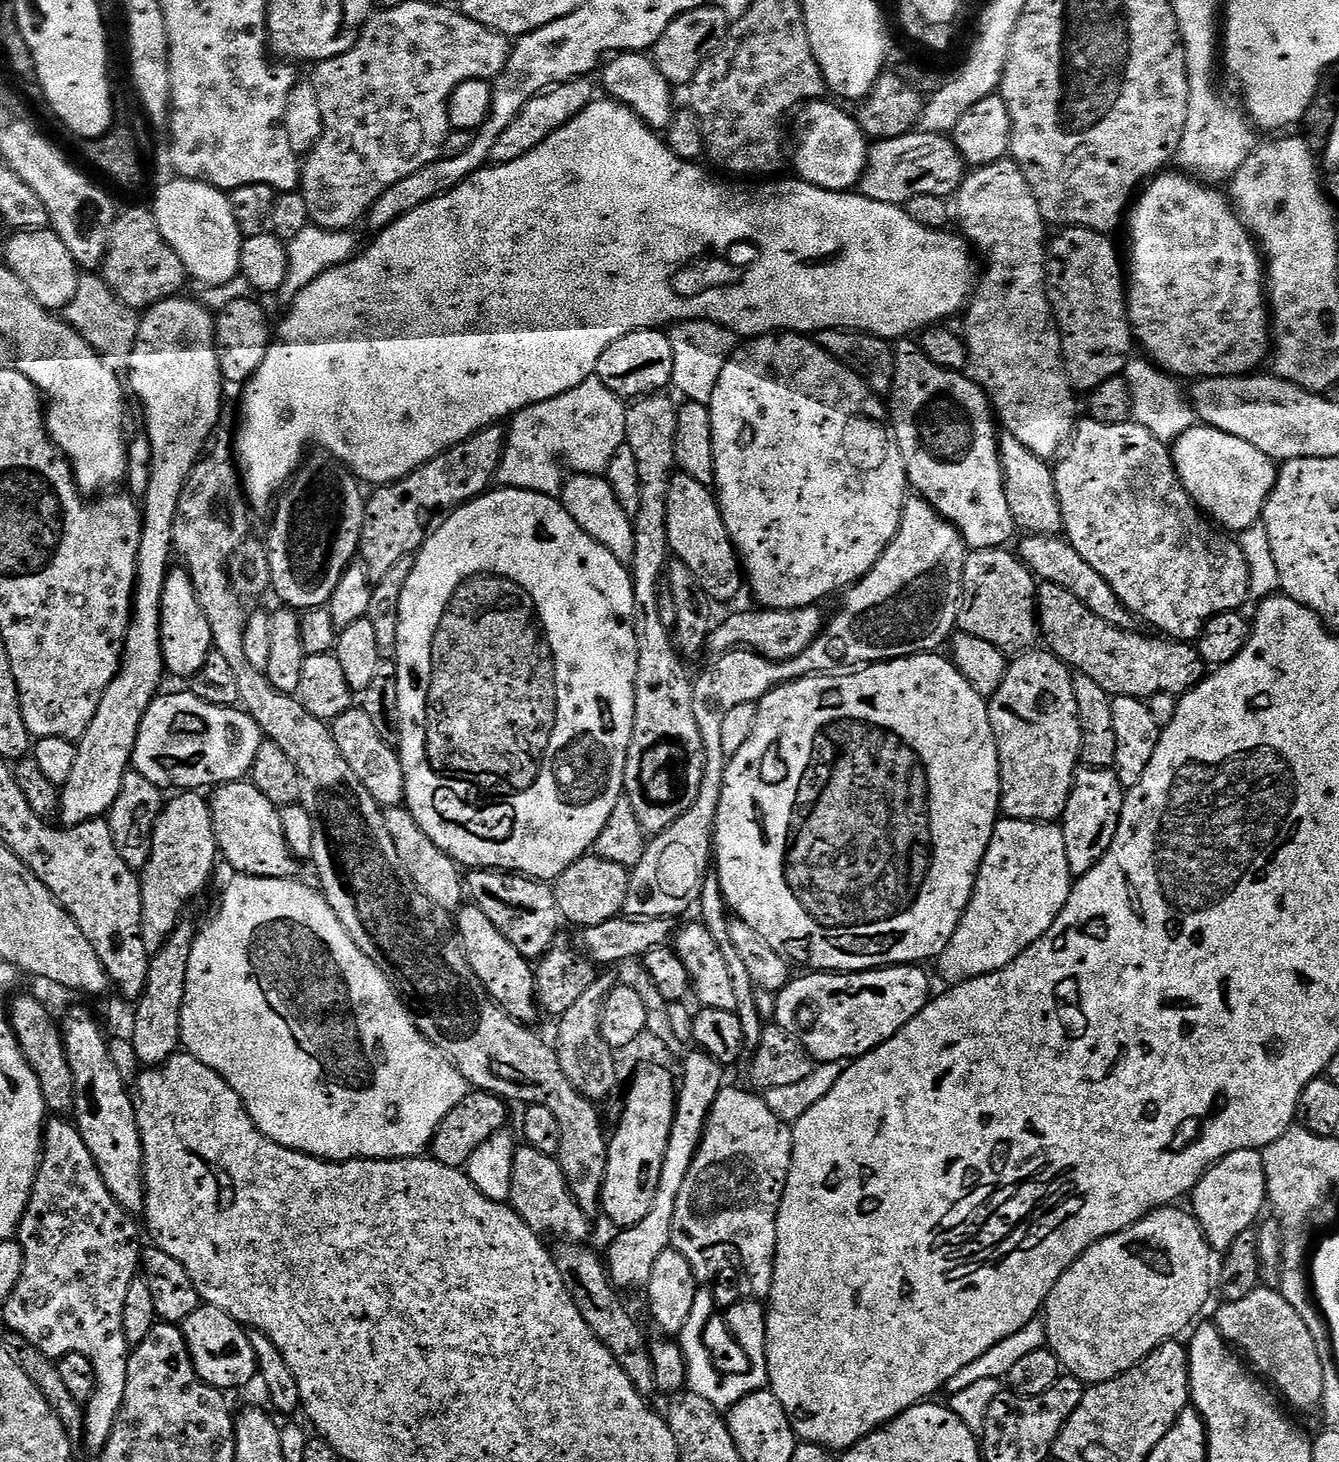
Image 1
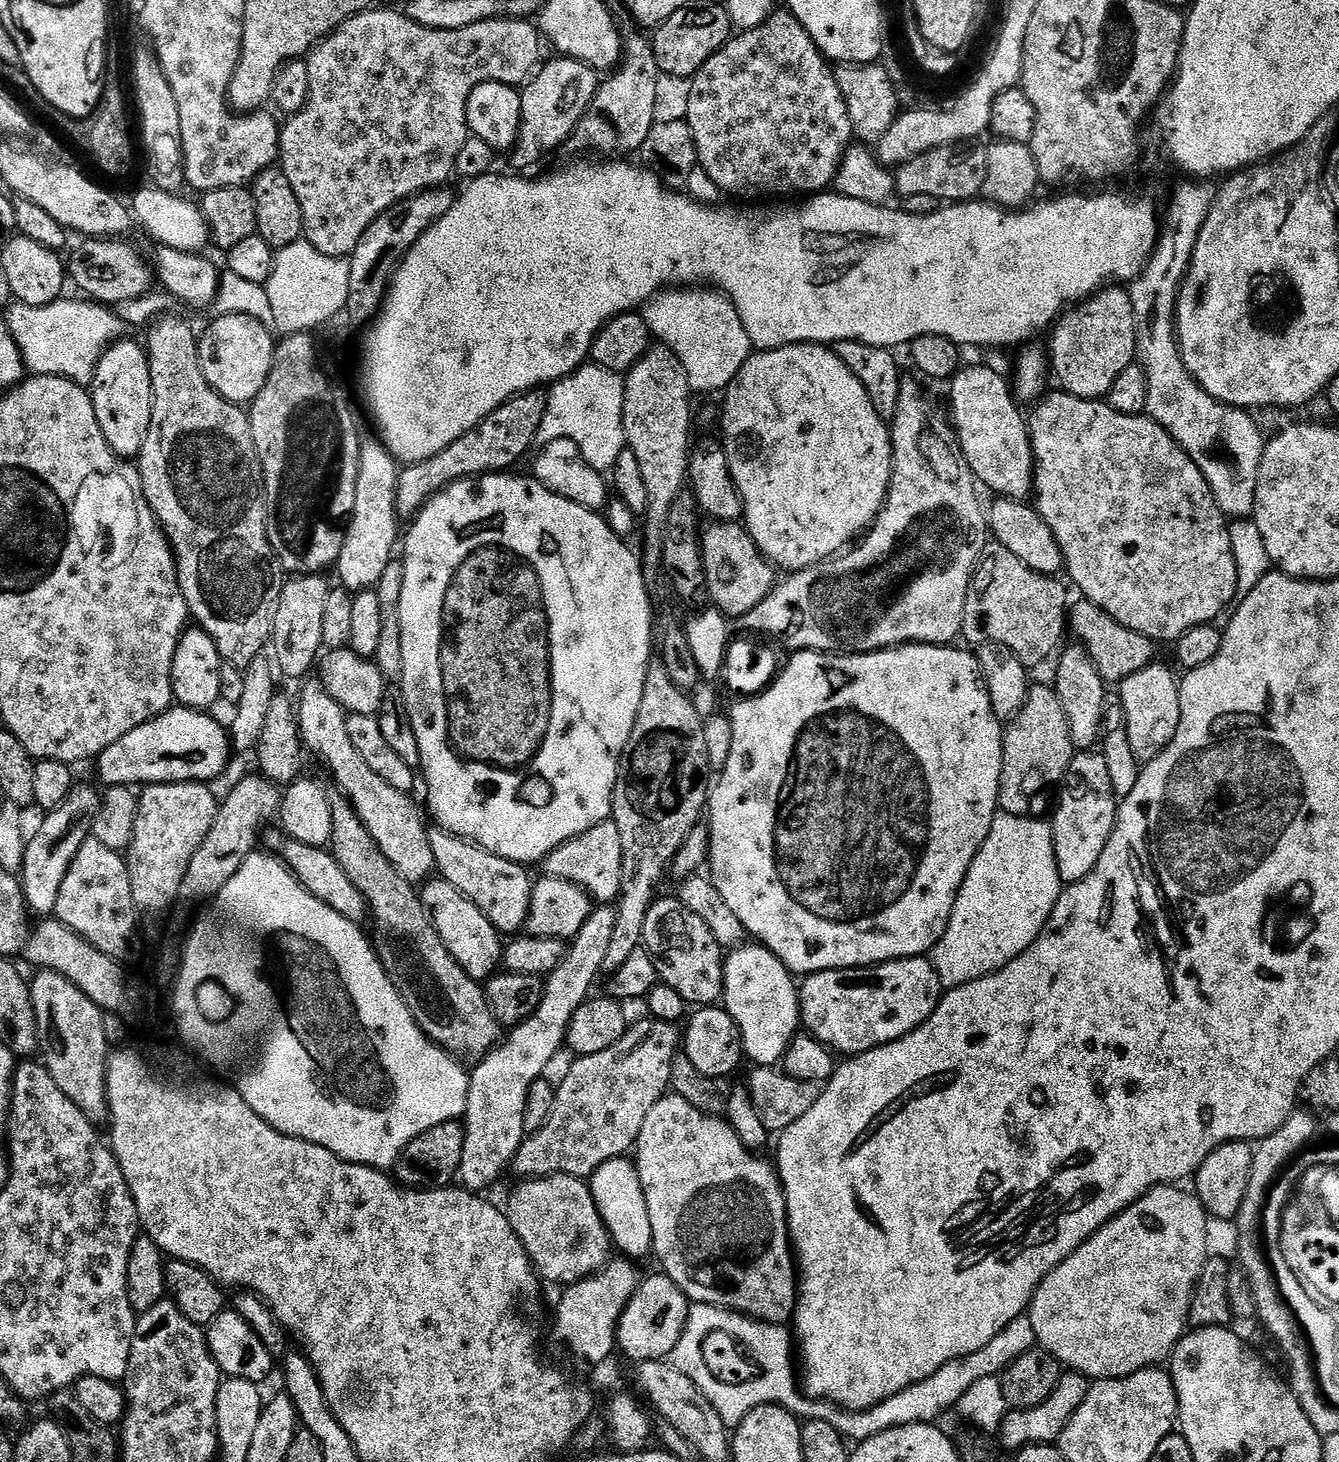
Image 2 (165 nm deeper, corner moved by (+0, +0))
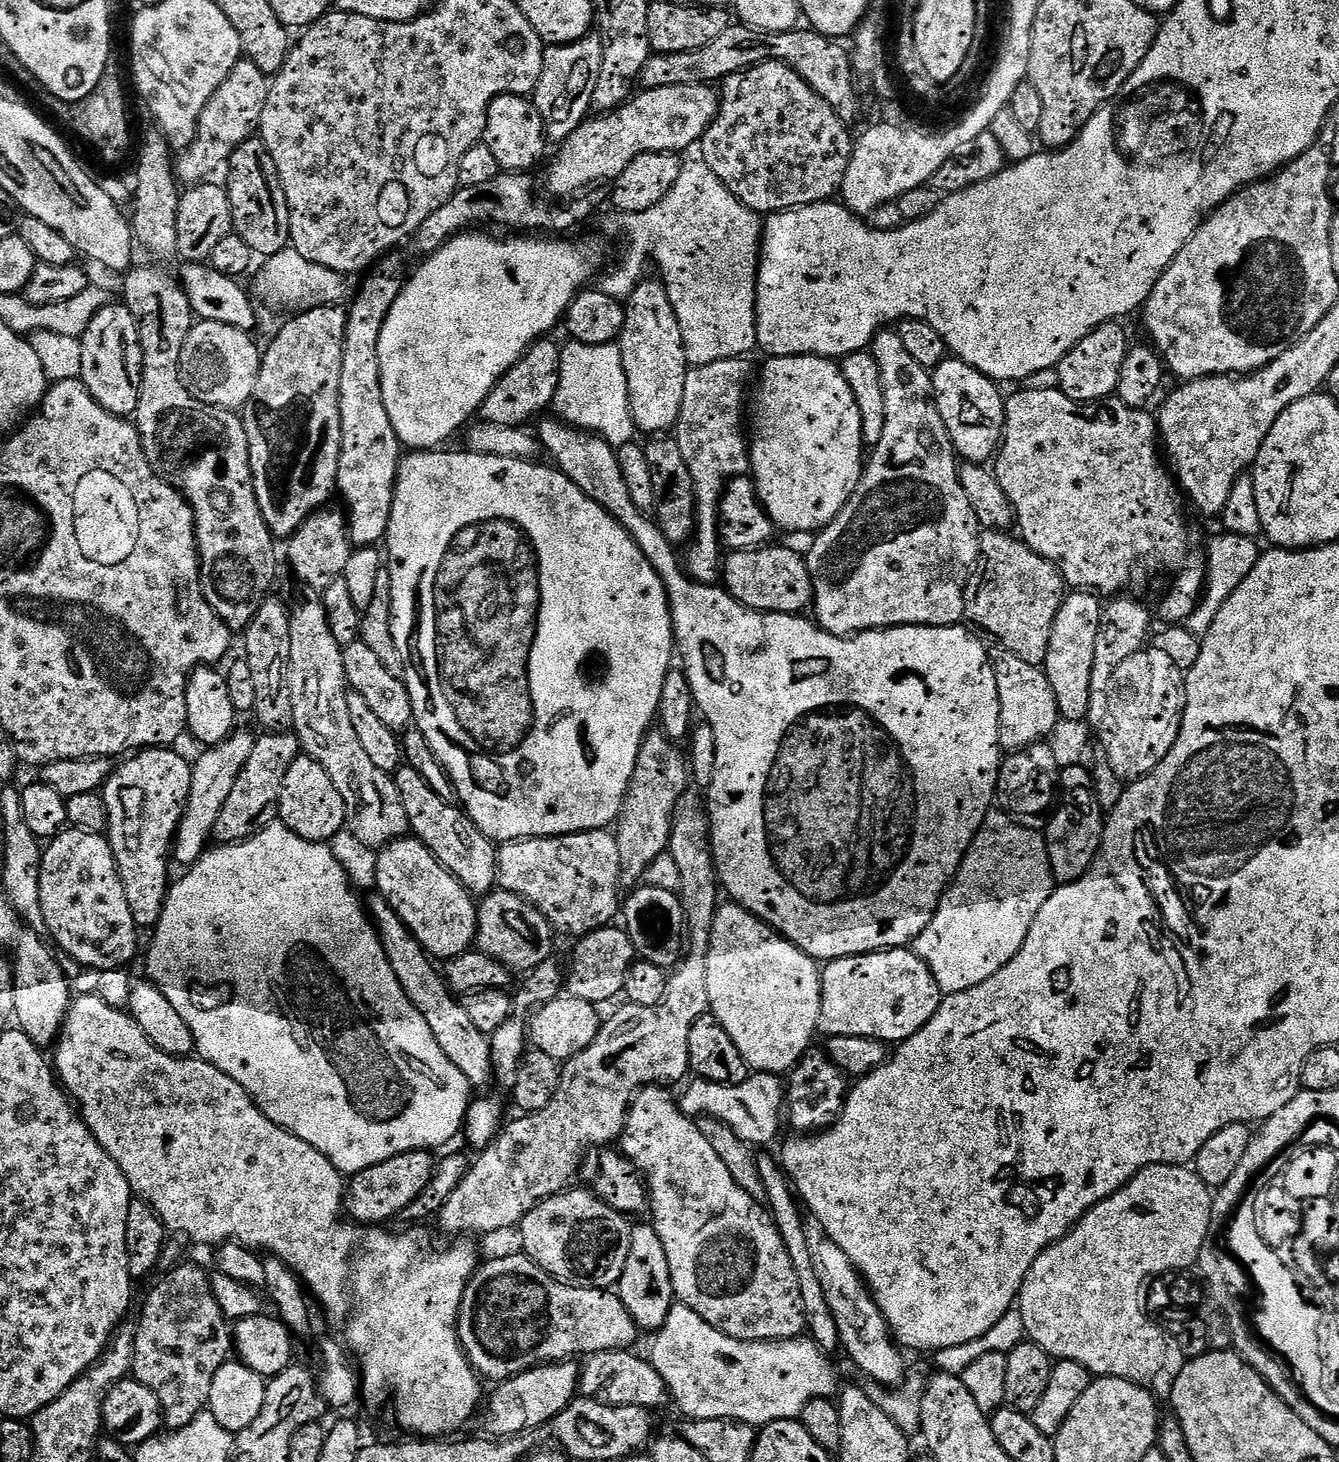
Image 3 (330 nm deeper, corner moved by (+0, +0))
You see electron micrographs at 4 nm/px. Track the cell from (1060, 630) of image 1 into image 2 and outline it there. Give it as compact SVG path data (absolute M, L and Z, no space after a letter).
M1080 598L1071 605L1067 627L1075 639L1087 649L1092 661L1098 666L1100 676L1109 685L1119 685L1121 681L1130 678L1144 667L1150 666L1156 659L1157 641L1146 638L1126 626L1122 626L1110 614L1106 614L1098 606L1094 606L1089 600Z

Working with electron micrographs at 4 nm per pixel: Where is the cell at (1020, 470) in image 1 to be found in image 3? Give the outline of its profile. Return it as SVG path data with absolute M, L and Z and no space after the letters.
M946 358L931 373L932 391L936 401L936 409L948 431L948 437L961 461L970 464L987 465L1000 450L1000 441L1004 438L1004 405L1005 393L1000 393L1001 385L991 380L986 374L974 370L966 362L955 358Z

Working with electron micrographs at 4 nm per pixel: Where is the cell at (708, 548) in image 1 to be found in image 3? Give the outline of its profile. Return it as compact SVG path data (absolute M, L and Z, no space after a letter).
M765 546L749 552L728 552L722 565L722 587L742 606L755 612L800 614L811 605L812 579L808 561L792 548Z

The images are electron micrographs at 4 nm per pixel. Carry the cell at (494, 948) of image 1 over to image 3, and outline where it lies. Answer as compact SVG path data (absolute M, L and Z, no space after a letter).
M415 838L395 840L393 844L379 849L376 860L376 889L380 897L402 918L405 926L412 931L412 937L424 947L429 956L440 962L447 962L463 955L476 943L477 901L454 877L436 861L434 854Z

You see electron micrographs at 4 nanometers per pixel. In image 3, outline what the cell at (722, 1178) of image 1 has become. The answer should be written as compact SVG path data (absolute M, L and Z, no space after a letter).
M649 1086L636 1093L636 1099L628 1110L626 1126L618 1141L619 1151L627 1158L632 1167L636 1169L639 1177L644 1182L648 1194L650 1213L652 1212L651 1227L655 1228L658 1238L662 1238L662 1250L666 1250L666 1262L670 1262L670 1282L675 1299L694 1310L710 1326L714 1326L722 1334L735 1340L795 1340L805 1331L804 1311L802 1310L802 1290L798 1290L798 1274L794 1274L794 1266L790 1262L790 1254L782 1242L772 1220L772 1214L761 1201L756 1200L734 1178L730 1178L730 1170L714 1154L710 1142L702 1134L699 1123L693 1117L687 1116L675 1099L668 1100L664 1094L665 1089L660 1086Z

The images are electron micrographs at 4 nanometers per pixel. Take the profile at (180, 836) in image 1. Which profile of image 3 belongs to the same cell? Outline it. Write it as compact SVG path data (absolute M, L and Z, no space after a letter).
M167 747L157 748L155 750L140 750L131 758L125 759L124 765L117 767L112 775L108 777L102 789L104 798L104 805L106 806L106 814L108 815L108 831L106 833L110 846L114 850L114 858L118 866L118 874L122 878L122 886L126 890L126 902L130 902L130 914L134 914L134 922L137 929L148 930L155 929L157 922L162 918L162 910L164 909L164 900L168 897L168 890L170 887L170 879L168 880L168 860L170 864L170 857L174 852L174 841L176 839L176 831L184 817L184 807L188 801L190 794L190 782L192 781L192 764L189 761L184 761L178 753L172 752L176 750L169 750Z

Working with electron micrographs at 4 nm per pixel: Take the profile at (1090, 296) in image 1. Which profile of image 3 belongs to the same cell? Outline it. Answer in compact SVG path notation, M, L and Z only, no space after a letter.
M1120 322L1098 326L1086 338L1082 338L1082 342L1078 342L1078 346L1070 350L1070 354L1062 358L1058 366L1060 391L1079 404L1104 402L1115 393L1118 374L1122 374L1122 362L1126 362L1126 354L1130 347L1128 336L1124 333L1124 326Z

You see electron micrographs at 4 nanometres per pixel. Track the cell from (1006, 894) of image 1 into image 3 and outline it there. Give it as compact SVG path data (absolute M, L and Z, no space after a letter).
M1003 810L986 814L970 850L960 863L960 869L944 892L930 926L926 926L926 930L922 930L914 942L916 955L926 962L930 974L934 974L941 993L970 990L998 974L998 970L1002 970L1016 957L1018 950L1022 950L1026 934L1030 934L1030 926L1034 926L1034 918L1038 918L1038 910L1042 910L1042 906L1046 906L1052 897L1054 881L1043 835L1020 824L1023 823L1017 822Z

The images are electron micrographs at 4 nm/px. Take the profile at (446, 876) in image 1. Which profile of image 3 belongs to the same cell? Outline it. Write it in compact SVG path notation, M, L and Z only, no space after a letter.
M319 599L302 605L290 615L288 685L294 702L294 735L300 739L303 755L320 763L322 770L330 774L334 790L342 796L346 832L362 847L373 850L405 839L410 829L406 806L402 806L396 781L370 762L350 723L350 689L344 676L344 648L331 634L330 622L326 622L326 610Z

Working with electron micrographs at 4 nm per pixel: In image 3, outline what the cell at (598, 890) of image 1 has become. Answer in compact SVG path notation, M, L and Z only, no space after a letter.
M503 890L493 891L479 901L476 913L476 943L479 951L502 962L513 973L527 974L553 959L554 929L533 904Z

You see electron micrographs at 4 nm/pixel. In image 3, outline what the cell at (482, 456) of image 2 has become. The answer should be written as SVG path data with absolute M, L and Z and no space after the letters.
M552 338L536 341L484 399L484 404L479 410L483 423L499 428L524 428L527 420L535 421L541 415L539 412L543 408L551 409L560 377L560 349L561 345L555 344Z

